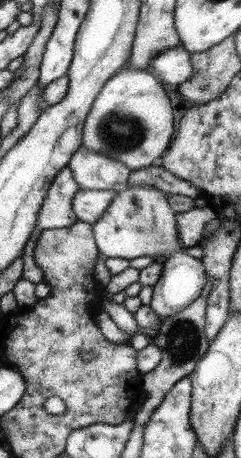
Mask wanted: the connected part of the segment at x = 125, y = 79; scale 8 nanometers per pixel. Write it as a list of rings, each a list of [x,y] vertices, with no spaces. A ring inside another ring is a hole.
[[[121,67],[103,84],[98,96],[95,96],[83,122],[81,147],[121,162],[129,171],[137,171],[149,167],[155,158],[161,158],[171,142],[171,136],[173,136],[173,110],[161,82],[157,82],[145,70]]]

